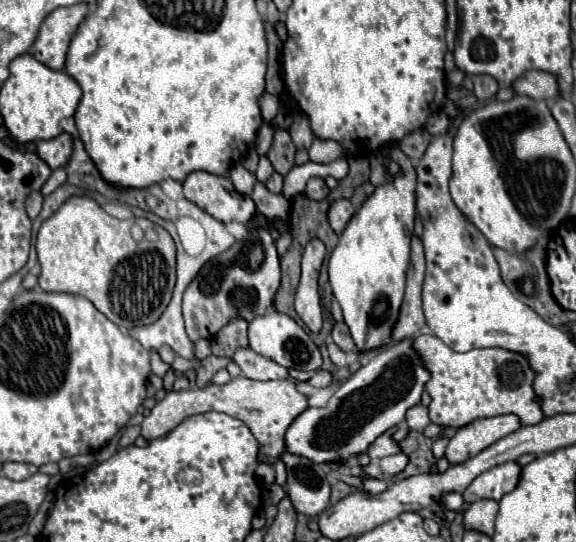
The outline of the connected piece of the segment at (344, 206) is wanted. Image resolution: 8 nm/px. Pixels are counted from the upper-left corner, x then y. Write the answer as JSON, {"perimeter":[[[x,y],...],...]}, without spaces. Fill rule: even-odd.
{"perimeter":[[[338,199],[332,203],[332,207],[328,211],[328,221],[330,221],[330,227],[336,231],[336,235],[342,235],[342,231],[346,229],[346,225],[354,213],[356,213],[356,209],[348,199]]]}

